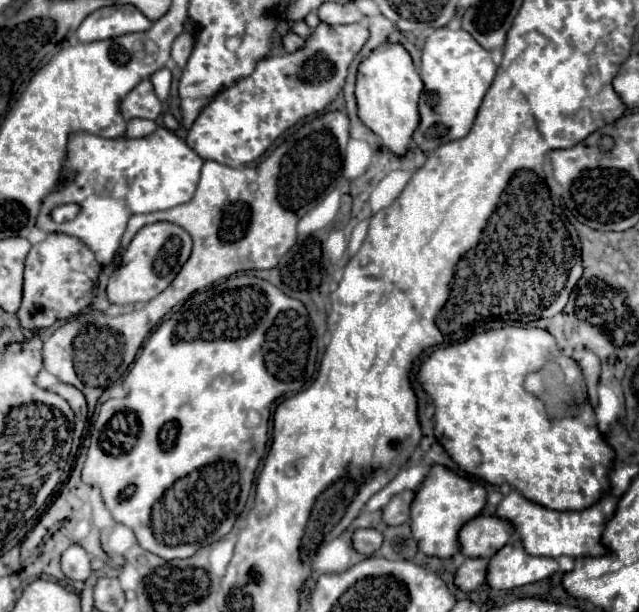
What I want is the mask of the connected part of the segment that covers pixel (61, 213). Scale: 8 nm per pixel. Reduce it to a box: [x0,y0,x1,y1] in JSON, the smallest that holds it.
[51,203,81,221]

